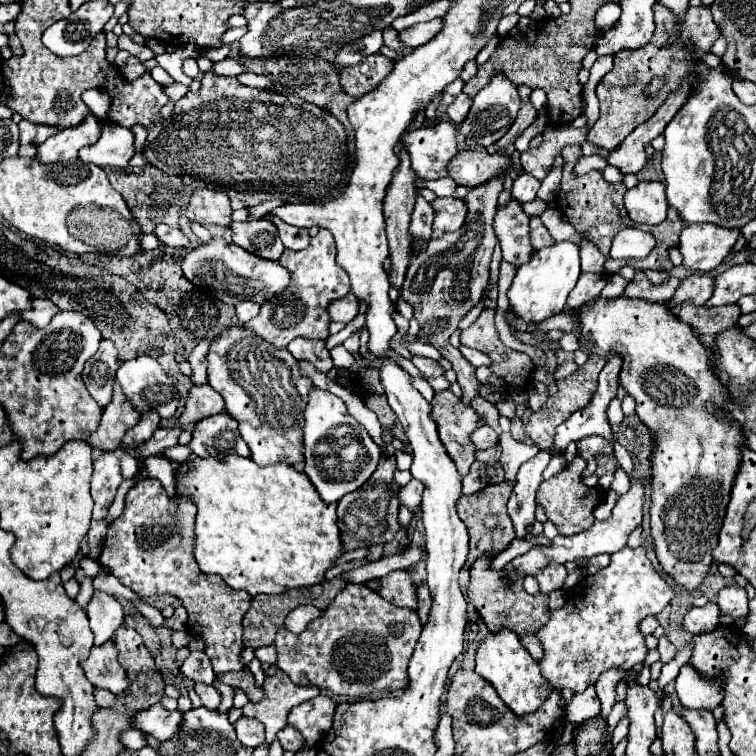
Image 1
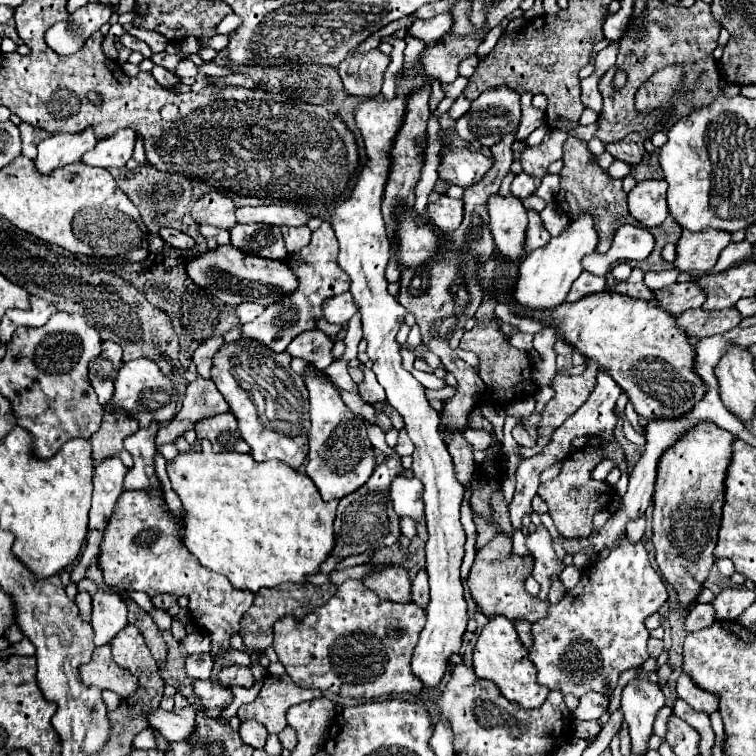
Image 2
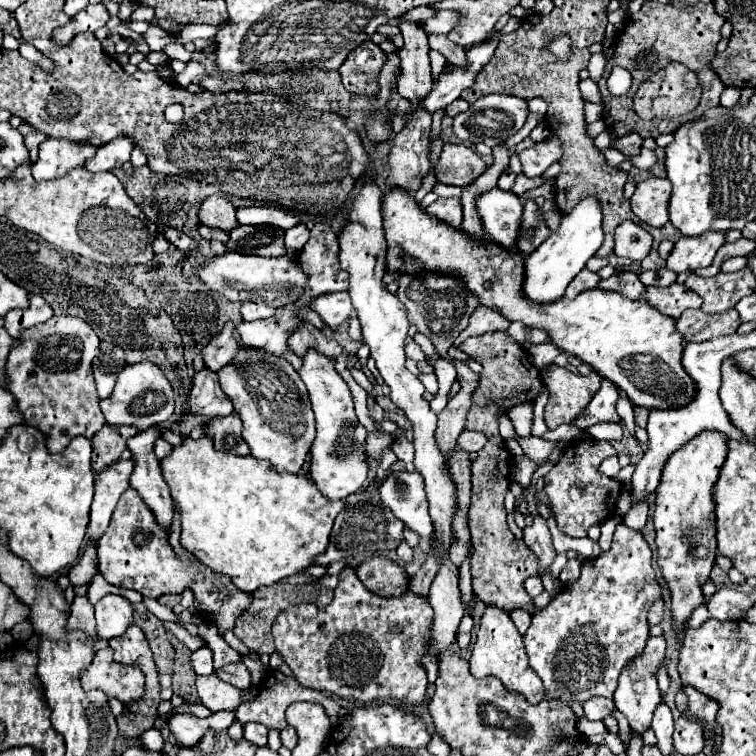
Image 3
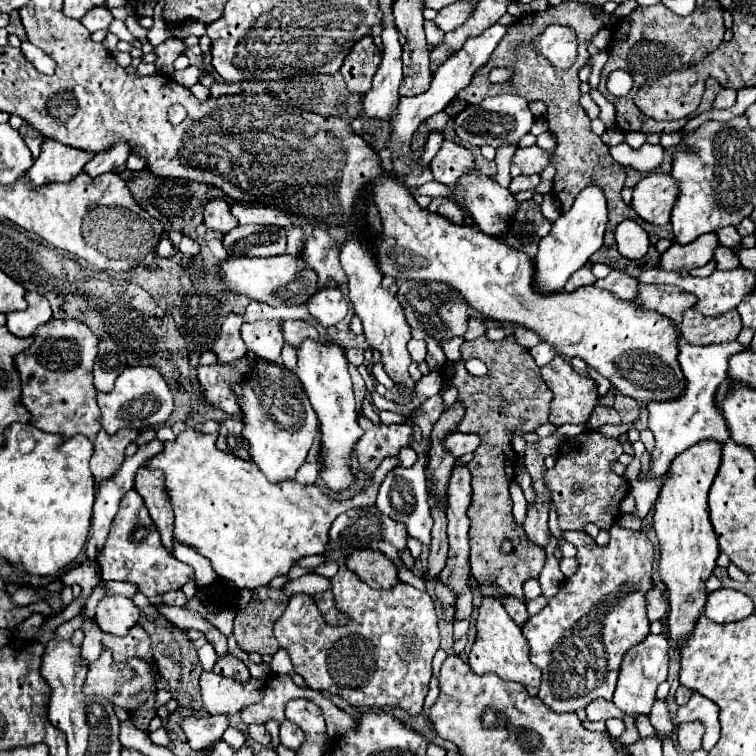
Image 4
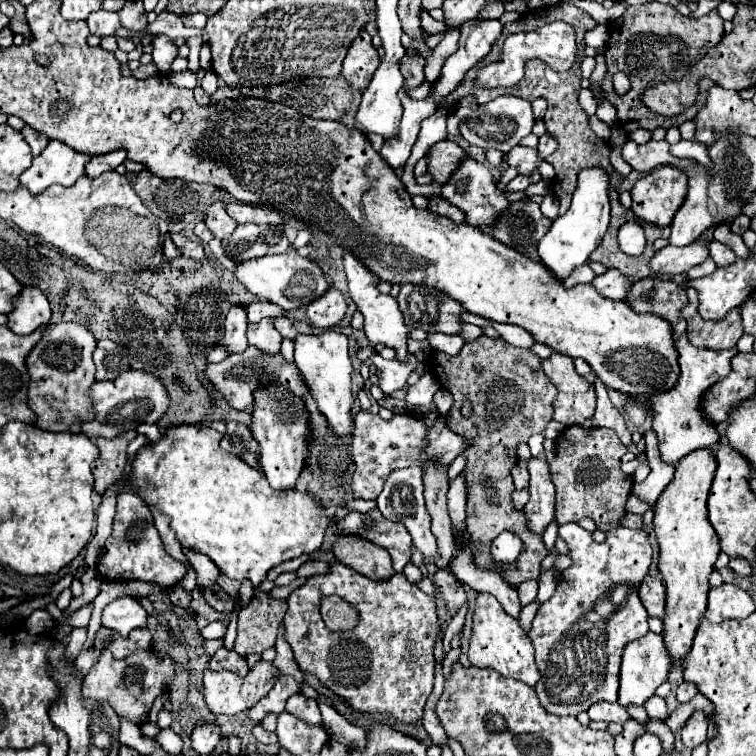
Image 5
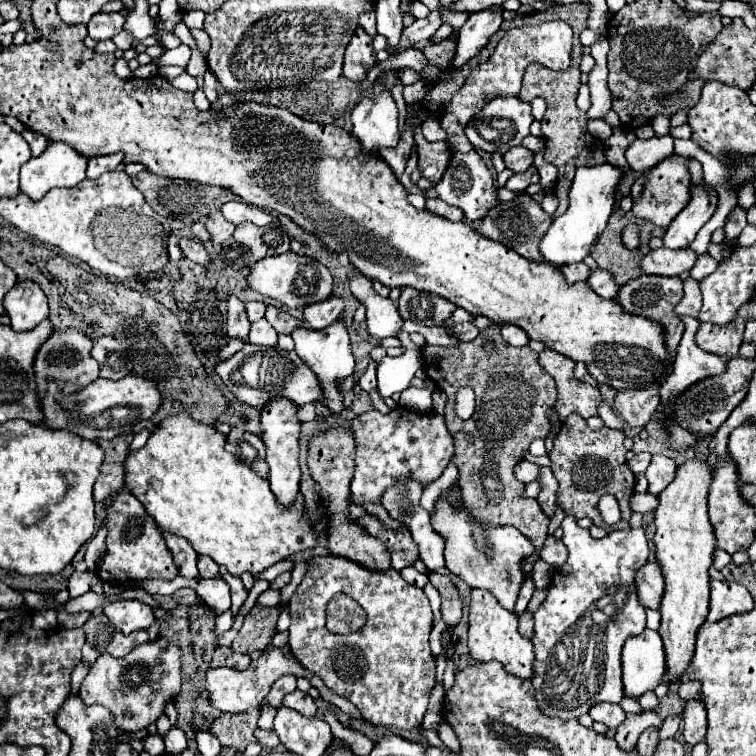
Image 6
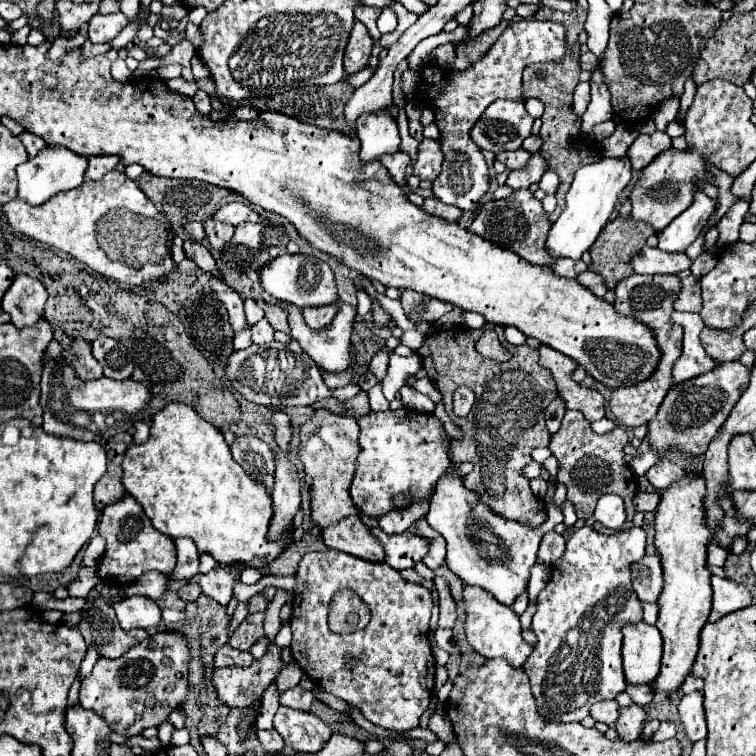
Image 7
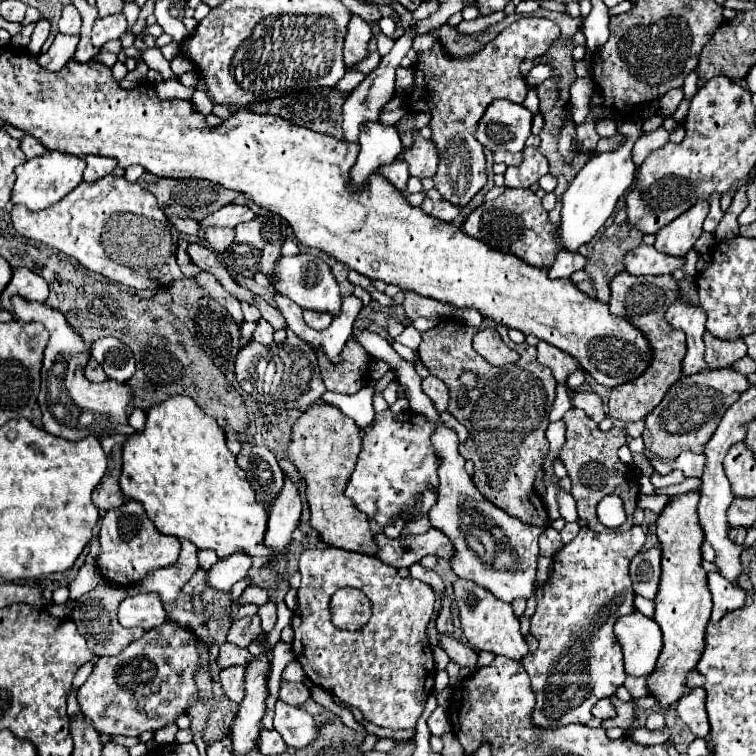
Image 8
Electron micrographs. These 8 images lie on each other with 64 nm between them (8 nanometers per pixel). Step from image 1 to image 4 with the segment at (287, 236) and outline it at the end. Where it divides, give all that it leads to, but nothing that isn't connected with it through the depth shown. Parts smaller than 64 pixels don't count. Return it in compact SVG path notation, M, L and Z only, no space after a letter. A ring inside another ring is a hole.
M292 228L288 232L288 254L294 254L298 256L302 250L302 228Z

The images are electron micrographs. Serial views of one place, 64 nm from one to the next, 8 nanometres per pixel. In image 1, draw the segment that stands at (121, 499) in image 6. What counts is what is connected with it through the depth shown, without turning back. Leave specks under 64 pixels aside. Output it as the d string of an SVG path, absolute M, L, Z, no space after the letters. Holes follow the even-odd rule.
M142 480L126 494L122 516L108 524L108 536L98 562L142 598L152 594L172 594L180 598L190 616L186 630L192 636L204 638L204 652L212 660L214 672L242 670L244 664L238 658L244 648L242 616L250 608L252 598L242 590L230 590L220 576L208 576L200 570L192 554L194 514L196 508L190 500L180 494L172 500L158 480Z

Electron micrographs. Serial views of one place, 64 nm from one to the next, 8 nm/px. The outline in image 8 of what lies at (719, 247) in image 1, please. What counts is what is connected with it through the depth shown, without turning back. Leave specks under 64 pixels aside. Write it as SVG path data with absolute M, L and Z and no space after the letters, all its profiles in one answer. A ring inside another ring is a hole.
M640 244L638 248L630 250L630 254L626 254L624 266L626 266L626 272L630 272L634 276L670 274L676 268L684 266L684 258L674 258L674 256L658 252L654 246Z

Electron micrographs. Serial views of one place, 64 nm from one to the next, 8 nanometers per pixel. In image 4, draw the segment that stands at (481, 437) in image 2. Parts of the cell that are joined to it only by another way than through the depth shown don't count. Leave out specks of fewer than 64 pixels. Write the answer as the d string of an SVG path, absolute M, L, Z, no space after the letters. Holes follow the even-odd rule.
M454 432L450 434L450 438L446 438L446 448L450 450L452 456L462 456L468 452L474 452L480 444L480 438L476 434L462 434L462 432Z

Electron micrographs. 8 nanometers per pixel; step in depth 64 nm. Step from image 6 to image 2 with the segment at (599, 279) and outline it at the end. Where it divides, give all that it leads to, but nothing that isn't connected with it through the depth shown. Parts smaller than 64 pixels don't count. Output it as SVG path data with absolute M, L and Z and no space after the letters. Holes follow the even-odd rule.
M634 268L630 278L628 280L620 280L614 284L614 292L622 292L630 298L636 298L636 300L652 300L654 294L652 290L644 284L644 272Z

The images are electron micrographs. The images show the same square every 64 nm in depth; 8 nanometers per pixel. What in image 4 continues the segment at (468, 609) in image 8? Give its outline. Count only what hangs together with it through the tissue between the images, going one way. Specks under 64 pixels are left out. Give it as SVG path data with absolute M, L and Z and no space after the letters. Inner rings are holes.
M482 598L482 604L478 608L478 620L476 620L476 642L468 654L468 664L476 674L494 672L502 680L514 680L520 682L528 694L536 696L540 686L540 670L530 662L530 646L526 642L526 636L522 634L522 628L512 622L500 600L496 598Z

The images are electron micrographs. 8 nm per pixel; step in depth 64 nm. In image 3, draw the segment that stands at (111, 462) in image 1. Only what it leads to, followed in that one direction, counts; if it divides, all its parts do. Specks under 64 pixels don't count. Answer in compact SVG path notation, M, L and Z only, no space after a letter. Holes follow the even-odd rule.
M134 458L118 460L104 472L96 474L94 502L88 524L88 538L92 544L98 544L98 538L102 538L102 534L110 524L110 516L114 512L114 506L118 504L118 498L130 488L132 470L134 470Z

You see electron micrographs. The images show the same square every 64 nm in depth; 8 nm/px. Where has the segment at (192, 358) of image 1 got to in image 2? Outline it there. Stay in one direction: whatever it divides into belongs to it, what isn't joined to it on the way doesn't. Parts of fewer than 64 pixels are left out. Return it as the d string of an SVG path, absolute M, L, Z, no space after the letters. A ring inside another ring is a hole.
M215 336L202 343L198 350L194 352L194 362L198 366L198 374L208 378L210 376L210 366L214 360L214 354L226 344L226 340L222 336Z

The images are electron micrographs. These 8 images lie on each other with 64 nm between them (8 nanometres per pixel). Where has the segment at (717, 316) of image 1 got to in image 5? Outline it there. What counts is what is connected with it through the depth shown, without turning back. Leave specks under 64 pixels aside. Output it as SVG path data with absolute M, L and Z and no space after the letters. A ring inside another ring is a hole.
M686 288L688 292L688 306L682 308L682 316L688 322L688 340L698 348L708 350L730 350L736 346L742 330L742 316L740 308L734 308L724 320L710 322L702 320L698 313L698 294L694 288Z

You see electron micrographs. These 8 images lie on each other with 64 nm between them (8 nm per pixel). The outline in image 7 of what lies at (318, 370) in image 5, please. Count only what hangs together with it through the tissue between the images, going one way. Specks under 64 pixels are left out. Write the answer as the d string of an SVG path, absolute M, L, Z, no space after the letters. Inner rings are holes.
M286 304L284 306L286 312L288 312L288 322L290 322L290 336L294 340L298 340L298 344L314 358L314 362L328 370L328 372L340 372L340 370L346 370L348 364L350 364L350 354L348 354L348 346L350 346L350 334L352 334L352 324L354 324L354 318L356 318L356 306L350 306L350 304L340 304L340 310L338 314L334 316L332 324L326 326L324 330L312 330L306 326L304 318L302 318L302 310L298 306L290 306Z

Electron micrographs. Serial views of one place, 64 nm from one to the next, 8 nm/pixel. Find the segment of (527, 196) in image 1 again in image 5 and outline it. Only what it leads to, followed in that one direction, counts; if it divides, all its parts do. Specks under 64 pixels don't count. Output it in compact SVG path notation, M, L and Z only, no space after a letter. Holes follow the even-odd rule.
M534 172L534 174L528 174L528 176L524 176L524 174L518 174L514 180L510 180L508 184L506 184L506 190L508 192L516 192L516 190L526 190L532 182L538 182L538 174Z

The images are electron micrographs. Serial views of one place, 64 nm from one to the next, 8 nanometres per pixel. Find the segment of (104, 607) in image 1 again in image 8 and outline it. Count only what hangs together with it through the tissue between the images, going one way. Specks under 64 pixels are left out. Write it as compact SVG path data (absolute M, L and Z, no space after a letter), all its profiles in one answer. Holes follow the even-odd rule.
M142 592L122 600L118 608L118 620L124 628L140 626L144 630L150 630L166 620L166 610L158 594Z

